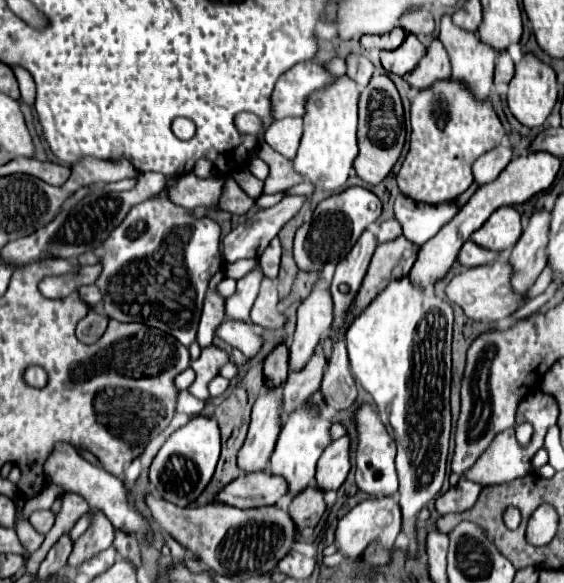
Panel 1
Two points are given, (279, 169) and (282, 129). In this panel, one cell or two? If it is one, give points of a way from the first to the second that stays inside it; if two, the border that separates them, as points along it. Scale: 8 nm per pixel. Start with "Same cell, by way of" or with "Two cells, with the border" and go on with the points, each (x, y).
Two cells, with the border (265, 142), (274, 151), (277, 151), (279, 154), (282, 154), (286, 159), (290, 158), (293, 161)

